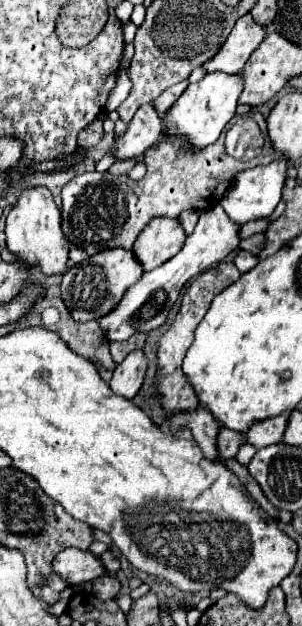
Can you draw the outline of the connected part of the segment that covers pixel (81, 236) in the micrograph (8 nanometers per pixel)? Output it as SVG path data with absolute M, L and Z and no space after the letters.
M233 119L225 126L221 136L212 145L208 145L208 149L202 149L200 153L176 153L176 141L160 141L158 147L152 147L146 153L146 165L148 171L140 181L132 181L128 179L128 175L118 175L118 177L110 177L106 185L106 175L100 175L98 181L94 181L90 185L90 173L82 173L76 179L72 179L70 183L64 185L62 189L62 233L64 237L74 245L84 249L88 255L96 255L104 249L114 249L114 247L124 247L124 249L132 249L136 237L142 233L142 229L148 225L150 219L154 217L168 217L168 219L178 219L178 215L184 209L210 209L212 205L216 205L222 195L218 195L220 191L227 191L230 187L230 181L236 173L258 167L258 165L266 165L276 161L276 153L272 153L268 141L262 147L262 153L252 159L252 161L238 161L226 155L224 151L225 136L234 124Z

